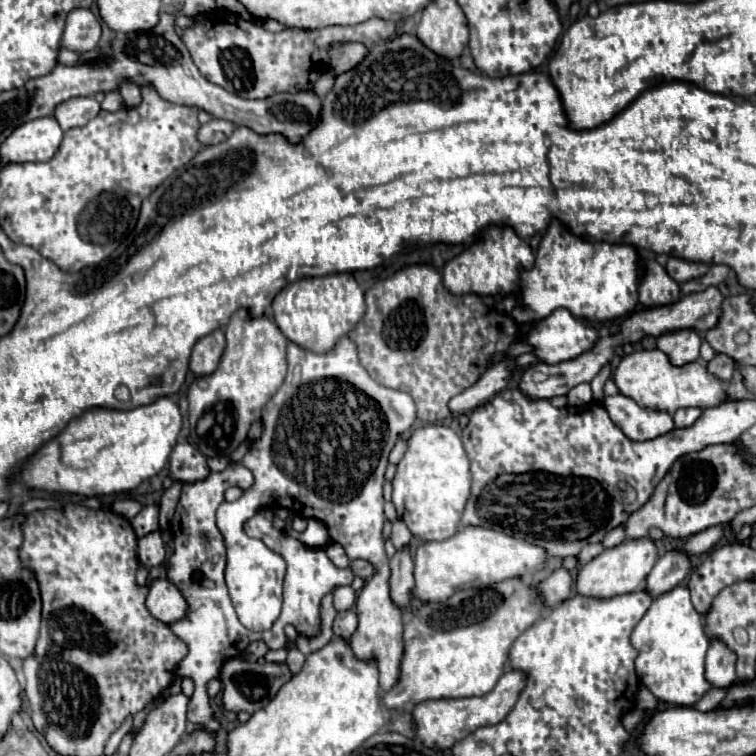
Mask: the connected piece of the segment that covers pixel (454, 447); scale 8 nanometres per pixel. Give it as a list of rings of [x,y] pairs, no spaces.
[[[425,425],[415,429],[391,485],[397,515],[415,537],[423,541],[443,541],[455,535],[471,489],[469,459],[459,435],[445,425]]]

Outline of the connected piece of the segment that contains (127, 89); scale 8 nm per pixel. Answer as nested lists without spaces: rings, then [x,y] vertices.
[[[123,85],[121,87],[121,97],[123,97],[123,101],[125,101],[125,105],[127,107],[135,107],[135,105],[139,105],[139,101],[141,101],[141,93],[139,93],[139,89],[135,87],[135,85]]]

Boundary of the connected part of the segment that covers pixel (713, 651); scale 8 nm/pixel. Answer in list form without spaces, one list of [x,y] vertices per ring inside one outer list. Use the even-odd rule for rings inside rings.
[[[711,639],[707,659],[705,659],[705,677],[711,687],[727,689],[733,685],[733,681],[737,679],[735,659],[737,657],[731,649],[727,649],[721,641]]]

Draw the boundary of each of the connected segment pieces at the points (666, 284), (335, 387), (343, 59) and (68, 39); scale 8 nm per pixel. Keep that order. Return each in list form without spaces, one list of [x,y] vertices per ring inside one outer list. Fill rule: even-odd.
[[[645,259],[643,263],[645,271],[639,285],[641,305],[653,309],[659,305],[673,305],[675,301],[679,301],[679,285],[667,275],[667,271],[655,259]]]
[[[341,337],[337,345],[327,353],[311,353],[307,349],[301,349],[295,343],[287,343],[287,377],[281,389],[267,401],[263,407],[263,437],[255,443],[251,443],[249,451],[239,465],[247,467],[253,477],[255,485],[247,489],[237,501],[233,503],[221,503],[217,509],[217,527],[225,537],[227,545],[227,569],[225,569],[225,581],[229,587],[229,595],[233,601],[233,607],[237,611],[239,621],[253,631],[267,631],[271,625],[279,619],[281,605],[283,605],[283,579],[285,579],[285,561],[279,553],[271,551],[265,543],[251,539],[245,535],[243,525],[245,521],[239,519],[243,515],[255,515],[259,509],[269,507],[285,507],[293,511],[299,517],[315,517],[323,521],[329,529],[331,541],[339,543],[347,557],[351,561],[365,559],[371,561],[377,569],[371,581],[365,583],[359,599],[357,599],[357,615],[359,615],[359,627],[349,639],[349,647],[353,655],[361,661],[375,661],[379,667],[379,685],[383,691],[391,689],[397,683],[399,675],[399,663],[403,655],[403,611],[397,609],[389,597],[389,559],[383,549],[383,537],[381,529],[385,523],[383,515],[383,475],[387,467],[387,455],[393,449],[393,445],[399,439],[399,433],[407,431],[415,421],[415,403],[413,399],[395,389],[387,389],[379,385],[375,379],[369,377],[369,373],[363,369],[357,357],[357,347],[349,337]]]
[[[345,43],[345,45],[333,45],[333,49],[329,52],[329,70],[335,75],[351,71],[355,65],[359,65],[359,61],[363,61],[363,57],[367,57],[369,49],[363,43]]]
[[[73,9],[61,37],[61,47],[75,53],[87,53],[98,47],[101,37],[99,19],[89,9]]]

